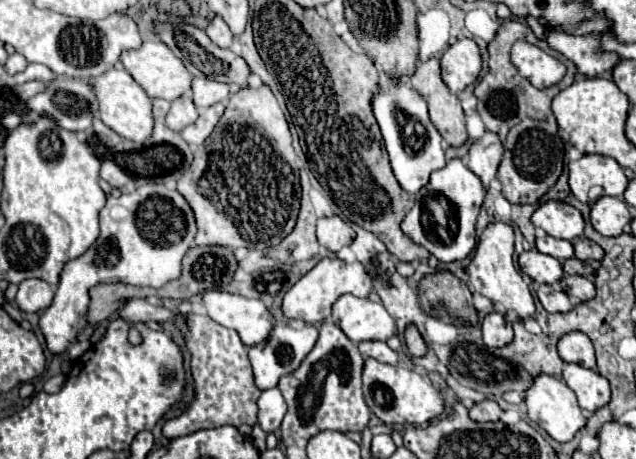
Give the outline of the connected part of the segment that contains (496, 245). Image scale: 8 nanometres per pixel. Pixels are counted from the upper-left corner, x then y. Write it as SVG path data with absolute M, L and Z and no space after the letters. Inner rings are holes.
M495 221L487 225L483 235L479 237L475 255L471 257L471 263L467 267L469 289L485 295L493 303L501 303L507 311L513 309L519 317L529 317L535 313L535 303L527 283L521 279L521 273L513 265L513 243L515 243L515 233L511 225L503 221Z

